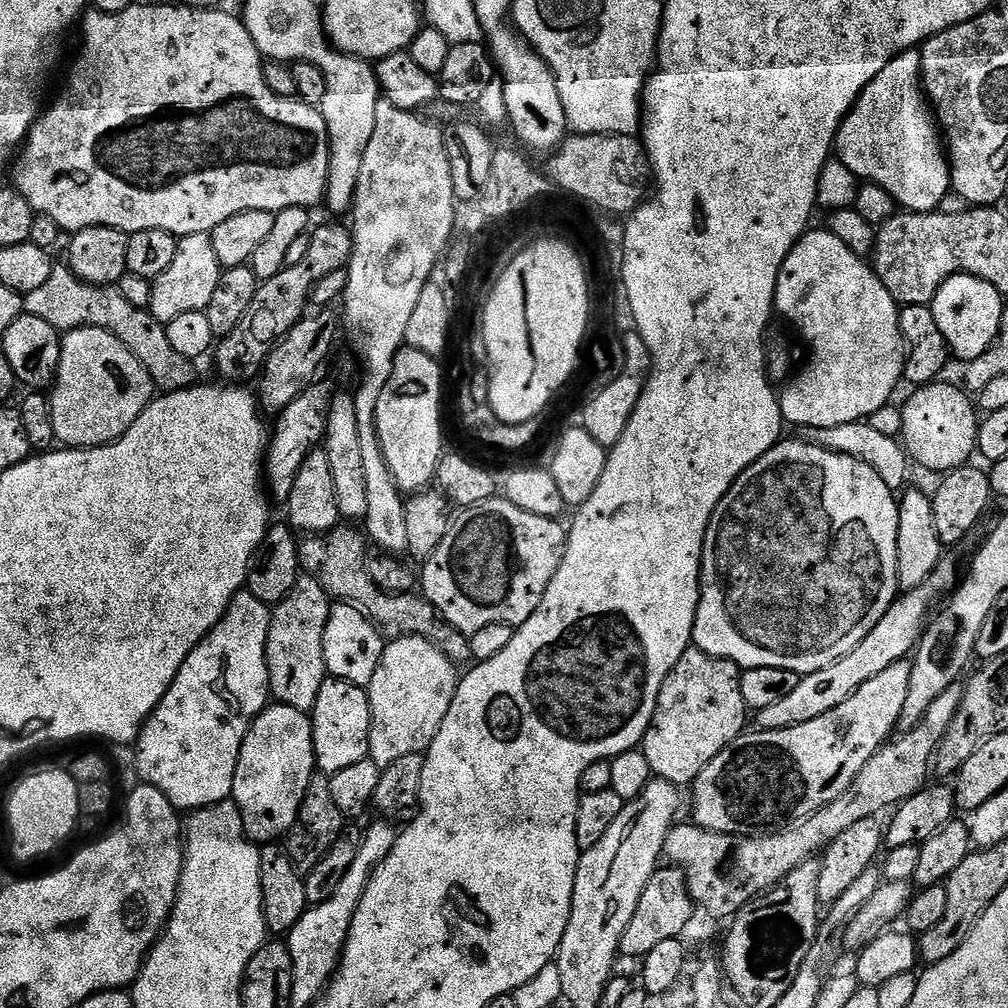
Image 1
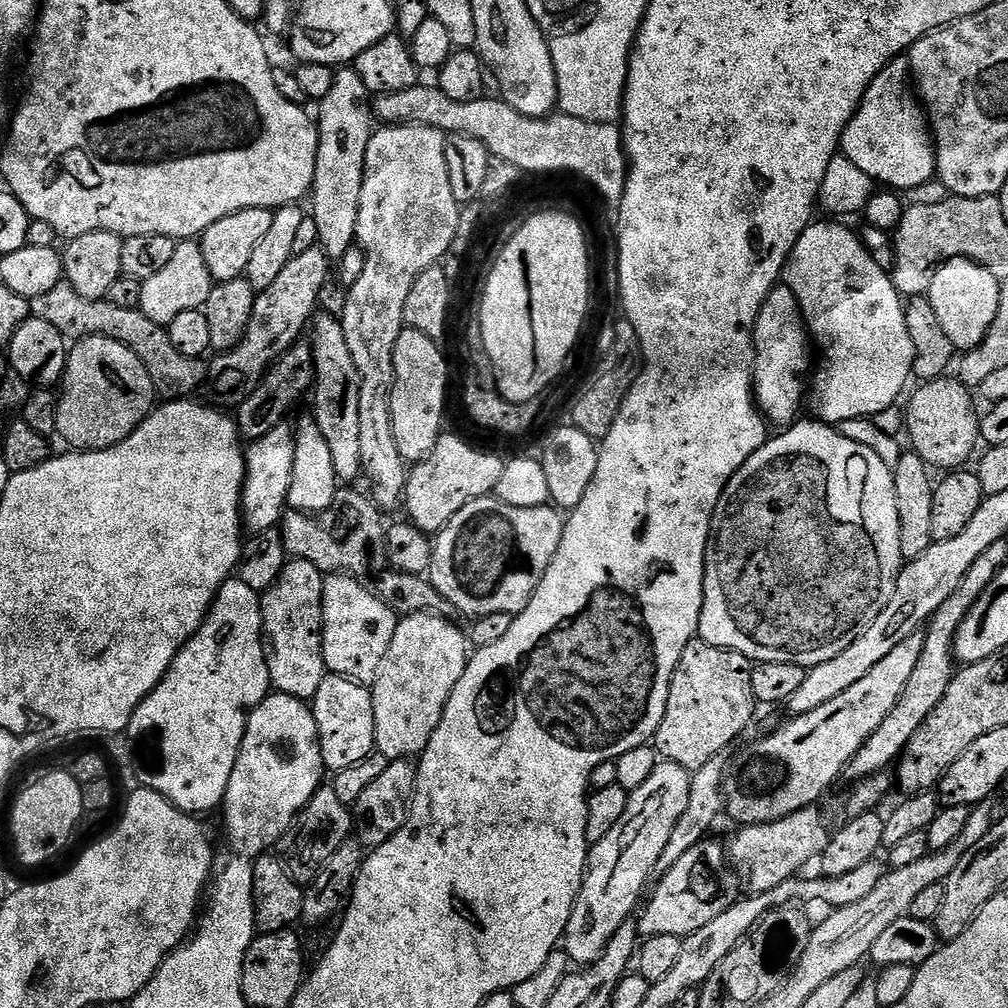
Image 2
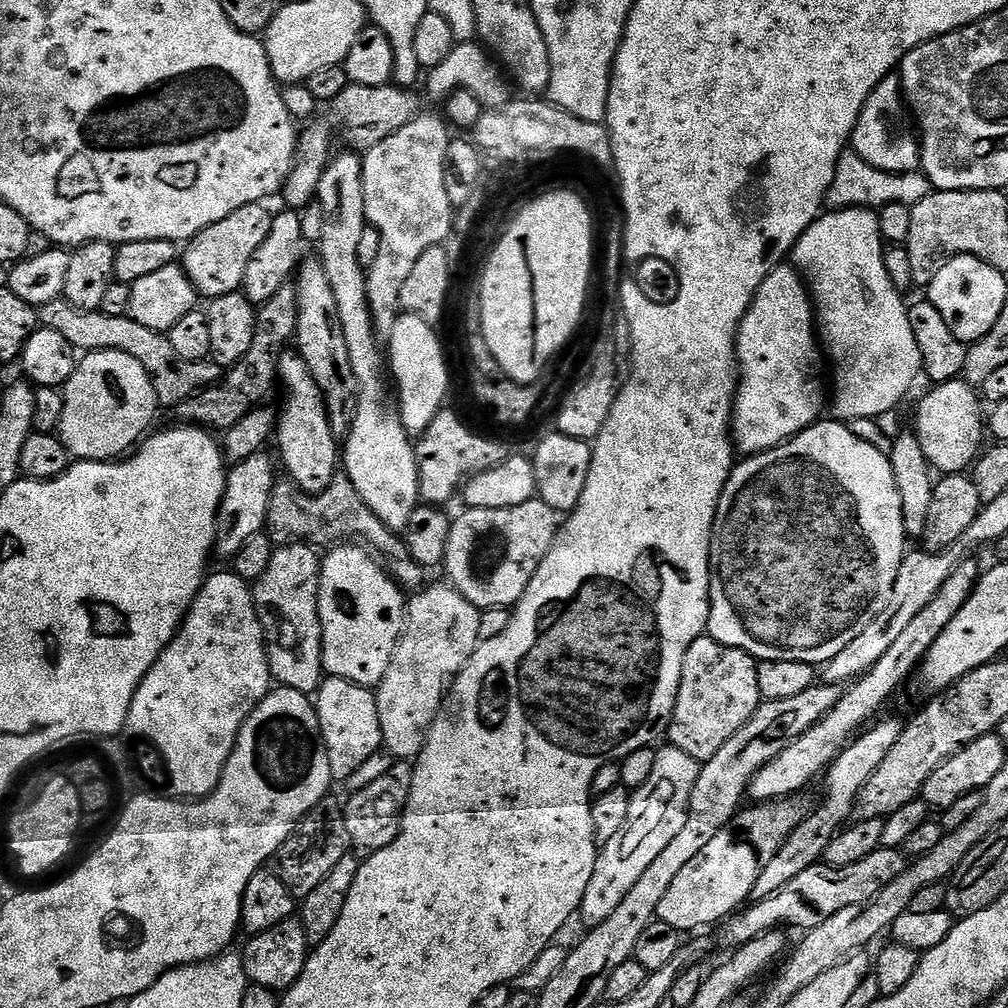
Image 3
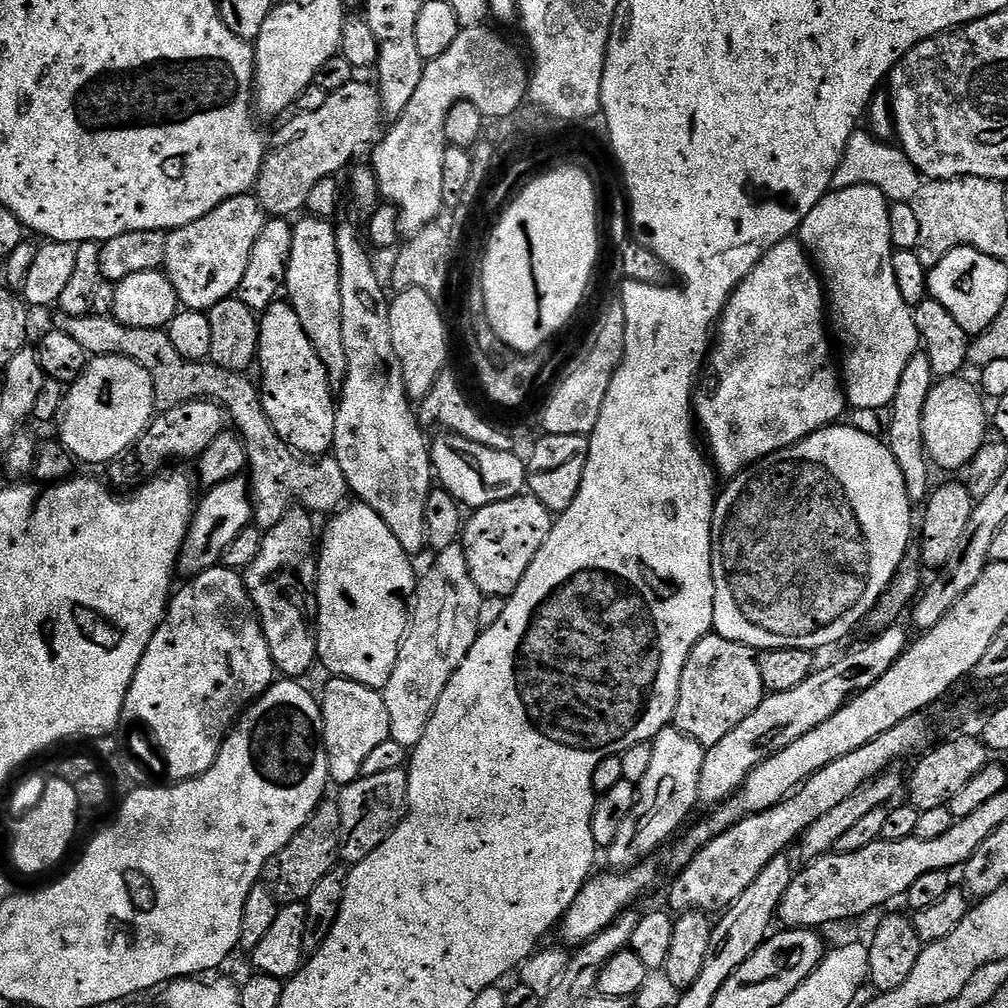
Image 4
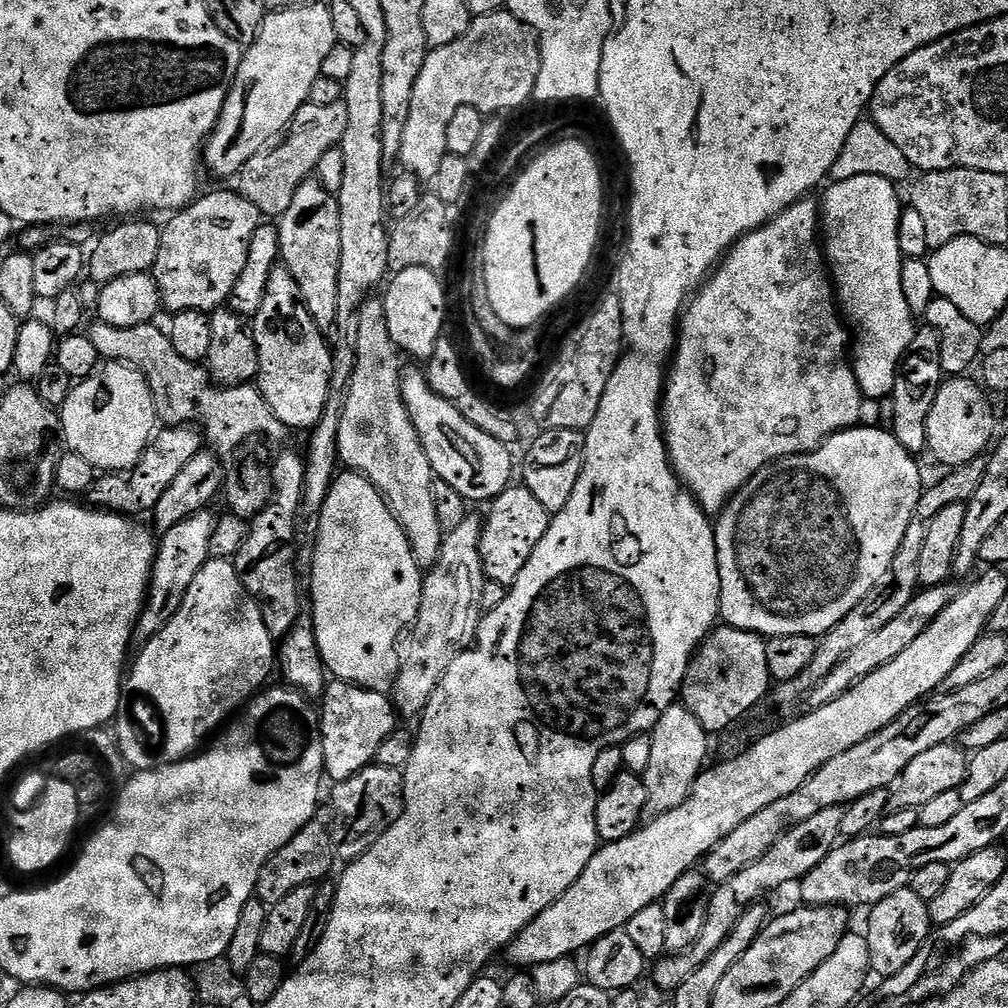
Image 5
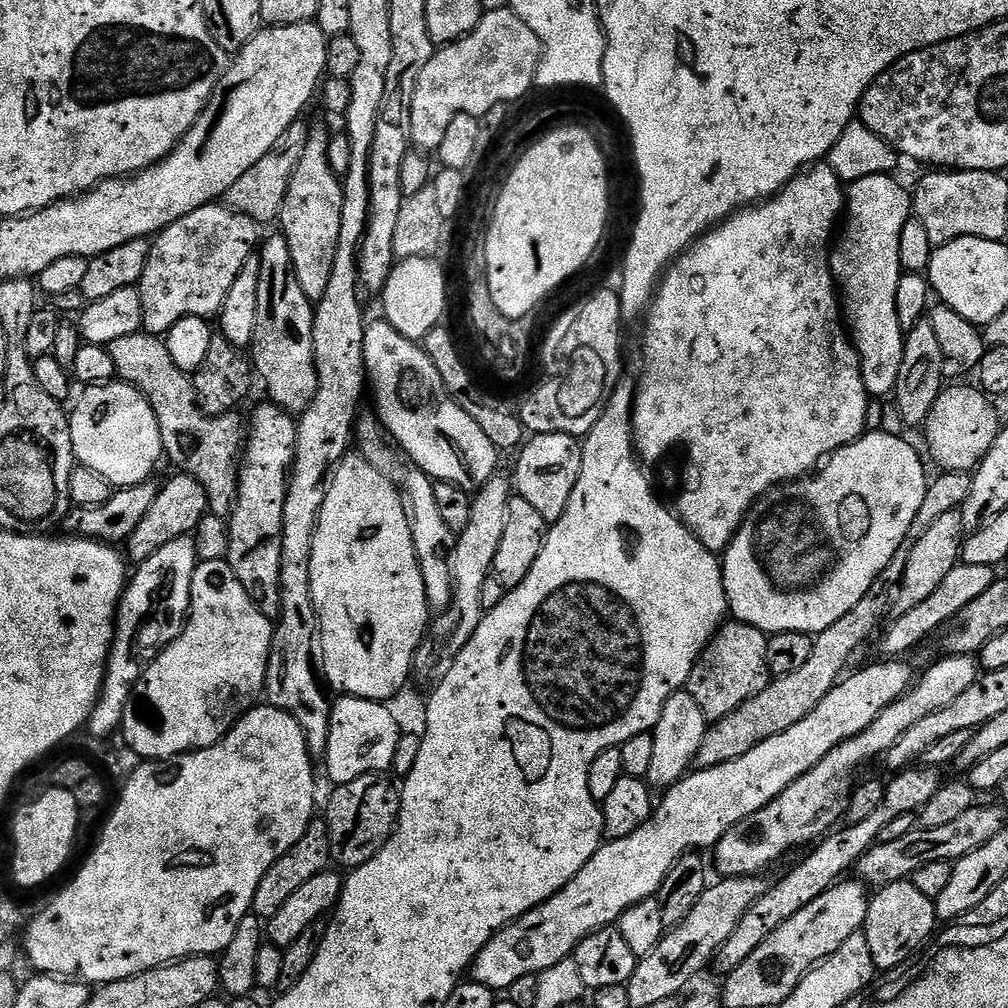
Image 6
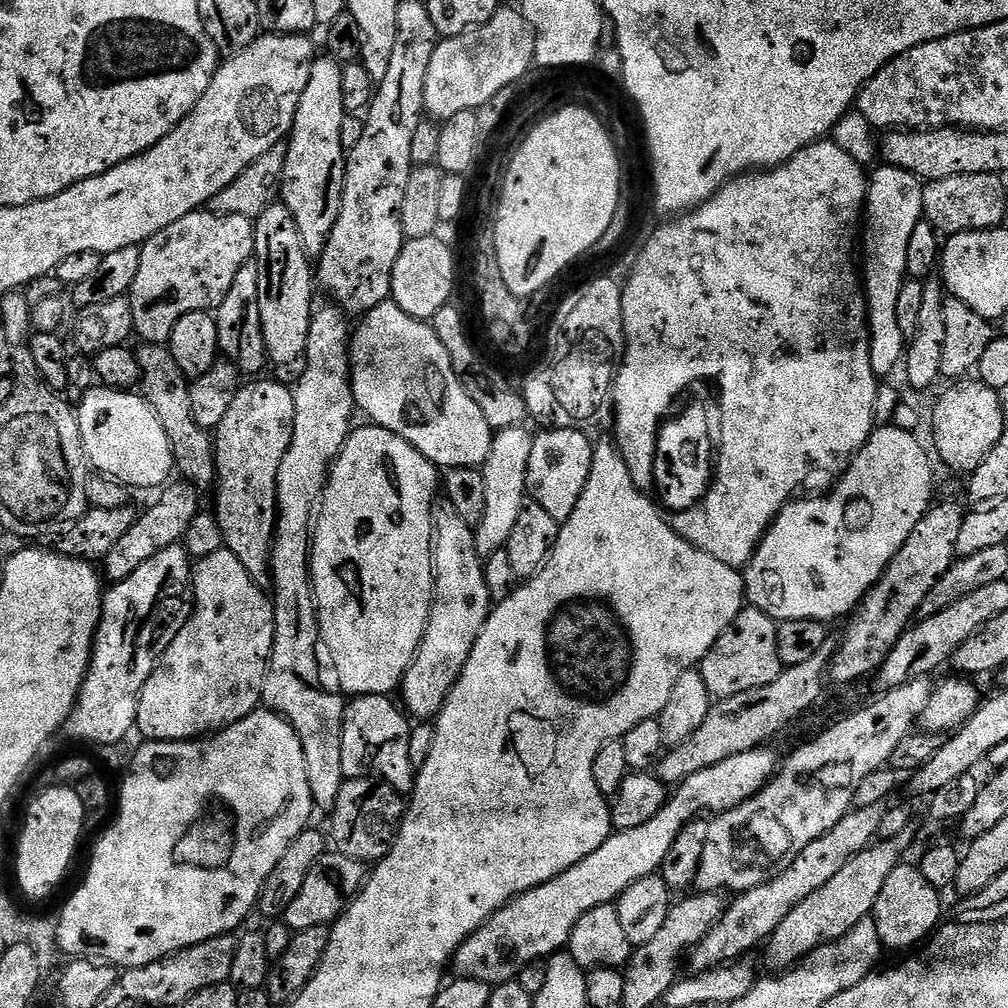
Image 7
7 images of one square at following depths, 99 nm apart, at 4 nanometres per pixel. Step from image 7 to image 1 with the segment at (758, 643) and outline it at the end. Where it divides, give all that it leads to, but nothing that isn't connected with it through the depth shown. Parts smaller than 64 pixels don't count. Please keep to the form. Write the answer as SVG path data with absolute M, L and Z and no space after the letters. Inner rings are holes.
M689 646L678 658L662 682L654 718L642 741L653 777L677 786L691 785L711 760L742 735L750 710L742 698L741 671L734 661L711 656L695 646Z

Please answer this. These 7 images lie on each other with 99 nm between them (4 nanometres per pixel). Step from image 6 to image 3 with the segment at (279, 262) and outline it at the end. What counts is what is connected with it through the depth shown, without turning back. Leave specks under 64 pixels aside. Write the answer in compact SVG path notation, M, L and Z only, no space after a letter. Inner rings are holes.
M288 350L280 357L278 384L284 387L284 405L278 408L278 427L274 433L275 443L280 443L282 468L293 484L297 484L303 492L318 493L326 490L333 478L338 474L338 438L330 430L330 418L324 405L324 391L314 380L310 366L295 351Z

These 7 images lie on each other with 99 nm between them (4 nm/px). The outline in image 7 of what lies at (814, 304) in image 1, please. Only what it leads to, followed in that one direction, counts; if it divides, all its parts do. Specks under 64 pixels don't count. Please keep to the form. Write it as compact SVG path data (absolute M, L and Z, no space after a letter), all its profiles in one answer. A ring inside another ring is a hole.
M880 166L876 173L871 173L862 216L862 287L868 301L868 339L872 342L870 364L874 366L874 374L884 378L901 367L906 355L906 338L898 326L898 294L906 279L906 249L910 247L910 237L914 235L914 226L924 220L924 184L920 177L901 168Z

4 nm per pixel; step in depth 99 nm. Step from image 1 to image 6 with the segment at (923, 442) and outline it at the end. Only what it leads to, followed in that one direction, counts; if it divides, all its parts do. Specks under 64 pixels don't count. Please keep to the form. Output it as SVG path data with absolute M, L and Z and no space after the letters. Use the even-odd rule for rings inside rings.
M956 382L953 388L945 387L940 391L928 421L922 425L930 442L931 453L945 472L971 473L975 470L982 458L986 458L990 446L994 446L994 438L998 438L1002 427L1000 416L992 405L995 403L988 393L964 383L968 382Z

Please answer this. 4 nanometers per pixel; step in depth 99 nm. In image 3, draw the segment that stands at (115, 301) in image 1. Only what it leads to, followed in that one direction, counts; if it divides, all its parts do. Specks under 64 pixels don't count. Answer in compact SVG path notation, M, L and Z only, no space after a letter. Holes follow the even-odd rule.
M61 298L54 302L46 302L39 305L38 320L43 327L62 334L62 338L66 338L66 342L70 342L73 348L79 350L81 353L87 354L89 352L101 352L102 350L118 350L122 354L130 354L130 358L138 358L138 362L142 362L146 374L150 374L152 385L156 391L157 401L160 402L164 402L164 400L172 400L171 402L189 400L197 392L202 392L205 388L212 387L222 376L221 368L212 359L190 362L190 358L181 358L174 350L174 346L170 346L165 333L146 330L146 326L141 326L139 322L134 322L128 315L111 316L102 311L79 312L69 300Z

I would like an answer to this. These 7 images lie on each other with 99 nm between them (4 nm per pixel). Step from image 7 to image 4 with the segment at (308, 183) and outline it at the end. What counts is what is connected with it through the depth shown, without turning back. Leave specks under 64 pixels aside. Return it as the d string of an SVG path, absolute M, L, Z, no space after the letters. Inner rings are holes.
M308 214L300 219L292 224L290 262L284 279L286 300L294 314L298 314L298 322L302 322L306 338L310 338L310 346L314 346L318 358L322 358L329 380L340 386L348 373L348 363L346 346L342 343L342 294L336 228L328 218Z

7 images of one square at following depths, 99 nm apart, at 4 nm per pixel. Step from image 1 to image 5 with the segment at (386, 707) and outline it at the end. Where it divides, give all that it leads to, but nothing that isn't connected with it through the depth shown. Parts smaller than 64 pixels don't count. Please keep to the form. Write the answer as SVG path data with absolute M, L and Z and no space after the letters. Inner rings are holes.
M470 514L464 519L462 526L458 526L453 532L445 535L438 562L433 568L427 569L416 623L412 625L400 648L400 669L394 685L394 707L401 717L419 718L423 716L424 708L428 704L429 698L434 694L442 674L446 674L450 662L454 662L454 658L458 658L458 654L462 654L476 643L476 632L480 629L482 619L480 607L482 586L486 579L480 557L480 535L483 529L481 517Z

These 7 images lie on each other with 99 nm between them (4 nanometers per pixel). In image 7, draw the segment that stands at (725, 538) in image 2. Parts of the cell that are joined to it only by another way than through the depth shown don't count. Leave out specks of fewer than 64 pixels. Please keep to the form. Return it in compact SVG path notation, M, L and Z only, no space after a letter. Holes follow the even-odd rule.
M893 426L877 427L862 450L843 469L841 476L844 477L837 482L836 489L829 496L816 496L813 500L789 500L769 526L767 534L760 539L760 545L743 569L747 603L777 622L829 622L839 616L847 617L878 583L894 554L898 554L906 538L914 534L914 526L918 526L934 500L926 454L922 454L912 433Z

